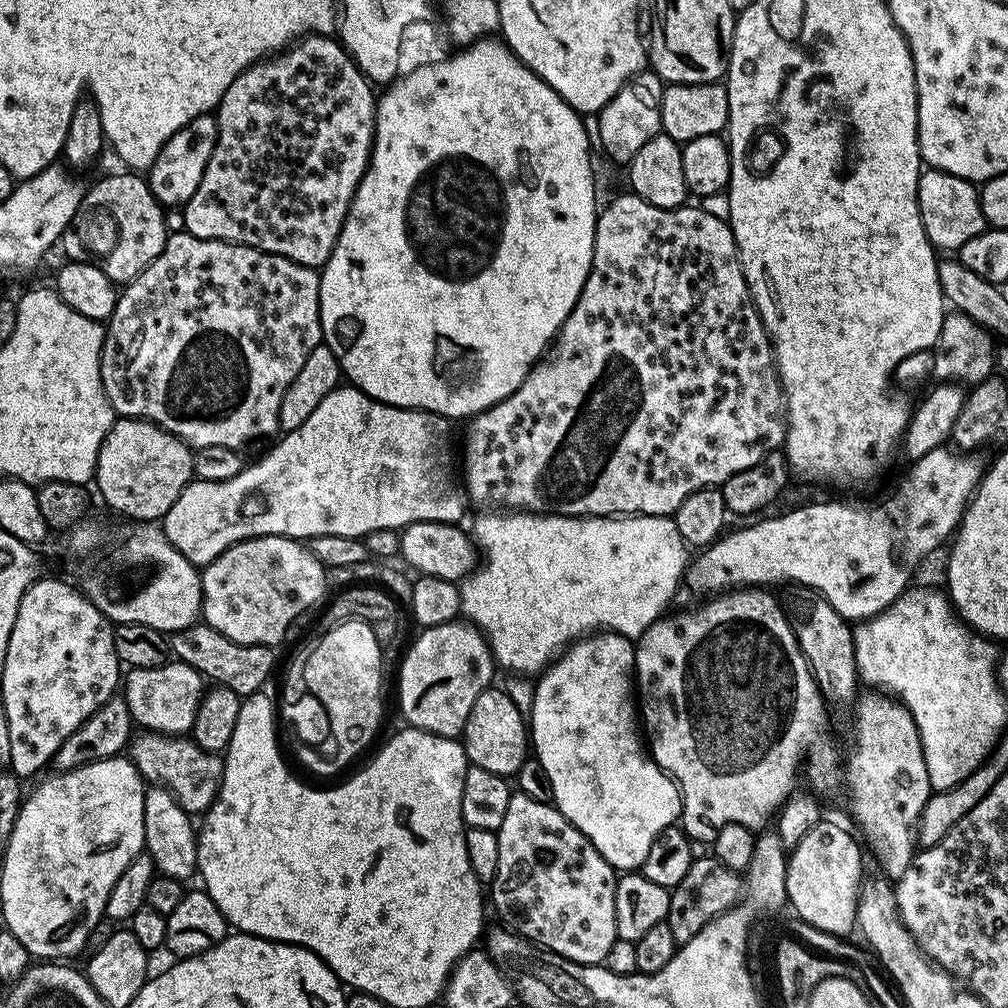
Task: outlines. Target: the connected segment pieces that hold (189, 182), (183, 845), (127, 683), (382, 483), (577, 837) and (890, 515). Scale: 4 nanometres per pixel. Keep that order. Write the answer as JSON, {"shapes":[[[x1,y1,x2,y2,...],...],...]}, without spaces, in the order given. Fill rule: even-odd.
{"shapes":[[[212,114,194,118,185,128,169,138,166,146,162,146,162,150,158,152,158,158,154,158,152,167,146,172,150,190,159,204,183,206,190,202,190,198,194,198,194,190,198,190,198,182,202,182,202,174,206,174,206,162,210,162,210,154,217,138,218,126,216,117]],[[152,786,145,791,142,801,142,819,144,822,143,851,151,857,156,871,161,876,178,878,181,882,188,882,191,876,198,872,198,828,193,817,182,810,176,797,166,788]],[[179,662,160,664,156,668,128,668,122,680,122,695,128,701,133,721,141,729,163,732,166,736,191,733,196,707,205,691,205,677,189,664]],[[338,386,330,394,326,394,326,398,322,398,322,403,318,405,318,410,314,410,314,414,310,414,310,418,306,418,306,422,302,422,302,426,298,426,298,430,293,432,285,432,279,437,267,449,268,452,264,457,261,458,257,464,249,463,247,466,241,468,238,474,234,474,234,478,230,478,226,482,206,482,205,480,193,479,189,482,182,490,182,494,174,502,174,506,170,506,170,510,162,518,162,527,166,538,174,546,174,550,178,550,187,558,190,563,197,566,207,566,212,560,217,560,222,553,228,548,233,548,235,544,240,543,242,540,252,540,256,536,291,536,293,540,299,540,301,542,307,541,309,538,314,536,321,536,322,534,338,534,339,536,355,536,357,538,363,538,366,534,370,534,370,530,386,530,387,528,394,528,397,530,403,530,408,527,409,524,417,524,418,522,434,522,437,520,439,524,454,524,459,525,460,519,464,516,464,504,466,505,466,493,456,480,452,477,452,428,453,425,450,423,447,416,439,416,433,412,422,412,415,408,395,408,392,404,383,404,380,400,372,400,364,392,360,391,355,386]],[[519,790,513,791,510,798,510,806,506,806,506,818,502,821,499,832,496,833,498,838,498,874,492,879,490,885,490,904,496,907,496,912,500,915,499,923,507,927,509,932,515,932,517,936,523,936,532,944,538,944,540,947,550,950,567,960,573,960,579,964,603,965,606,954,610,954,610,946,618,938,616,935,616,881,618,879,617,869,608,865,606,858,598,854,598,850,580,831,567,820,560,811,552,804,543,804,534,802,526,794]],[[948,446,936,448,924,457,911,461,912,469,897,482,896,489,877,504,828,500,825,504,804,504,781,516,765,515,760,518,765,520,745,523,748,524,745,528,721,535,719,540,697,555,700,556,697,560,695,557,689,563,682,581,683,587,688,587,696,596,704,596,700,598,712,598,725,590,764,588,772,586,768,584,784,584,787,580,793,580,793,585,810,588,819,596,824,596,844,621,868,620,890,607,910,587,912,575,919,570,920,563,935,548,942,547,944,543,945,547,960,527,968,501,976,493,980,477,986,471,985,465,980,465,976,456,979,455,961,454]]]}

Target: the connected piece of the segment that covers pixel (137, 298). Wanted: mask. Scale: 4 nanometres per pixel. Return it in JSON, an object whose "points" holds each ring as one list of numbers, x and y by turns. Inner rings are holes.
{"points":[[176,230,169,235,166,246,162,250,162,254,158,254,158,258,154,258,154,262,150,262,150,266,146,266,146,270,142,270,142,274,138,274,129,283,123,285,122,291,116,298,116,309,111,320,106,324,106,339,102,350,100,351,100,377,102,378,102,386,106,398,110,402,113,413,120,418,135,418,137,420,149,420,151,424,156,424,159,428,166,429,170,434,174,434,178,439,183,440,185,444,193,449,205,448,206,446,226,446,230,450,241,454,248,454,252,444,264,444,268,446,277,439,280,432,280,407,282,406,282,398,286,394,286,390,290,386,290,382,294,382,294,378,298,378,298,370,302,370,302,366,306,362,306,358,310,358,310,354,322,343,322,326,320,325,320,274,315,268,307,268,298,262,294,262,285,256,276,256,272,252,263,252,257,248,251,248,245,244,231,244,228,240,207,240,206,238,194,238,183,230]]}

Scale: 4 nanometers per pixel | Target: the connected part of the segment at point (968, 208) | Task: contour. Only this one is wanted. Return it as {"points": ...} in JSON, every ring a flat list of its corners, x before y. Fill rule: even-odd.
{"points":[[935,170,921,171,918,182,918,206,926,238,932,247,941,253,959,253,960,248,966,246,966,242,970,242,970,238,986,231,980,193,973,181]]}

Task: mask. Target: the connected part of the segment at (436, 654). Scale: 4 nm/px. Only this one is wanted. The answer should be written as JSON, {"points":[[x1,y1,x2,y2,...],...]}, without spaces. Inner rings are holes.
{"points":[[454,619,449,624,423,629,420,637,408,648,400,664,400,712,413,728,421,728,435,736,459,737,463,733,474,702,489,688,493,687,492,675,498,672,498,665,492,659,488,640,480,629,471,622,460,624]]}

